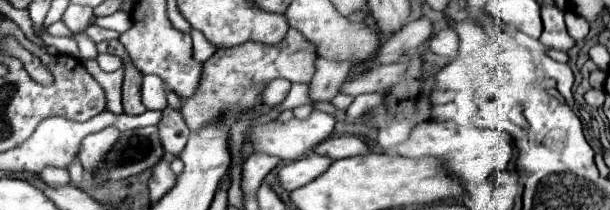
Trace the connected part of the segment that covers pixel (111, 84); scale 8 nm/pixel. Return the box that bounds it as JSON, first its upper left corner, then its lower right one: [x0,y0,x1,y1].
[84,59,124,115]

